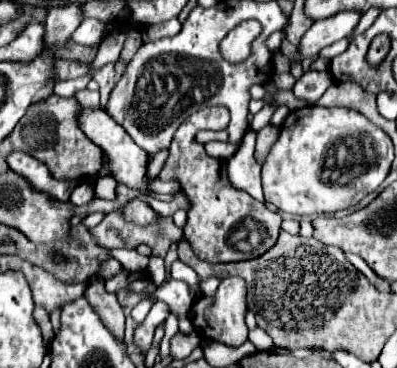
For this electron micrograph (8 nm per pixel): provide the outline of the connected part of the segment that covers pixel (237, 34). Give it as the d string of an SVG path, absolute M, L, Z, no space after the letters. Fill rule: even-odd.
M248 19L248 21L242 21L238 27L234 27L226 37L224 41L220 43L220 49L222 49L222 55L232 61L232 63L238 63L244 59L244 47L252 43L252 39L256 37L256 21L254 19Z

